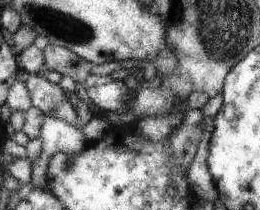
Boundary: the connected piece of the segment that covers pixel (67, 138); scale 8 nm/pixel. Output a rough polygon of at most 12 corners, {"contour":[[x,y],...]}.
{"contour":[[52,116],[41,125],[42,151],[33,163],[34,188],[49,191],[47,165],[89,145],[77,127]]}

